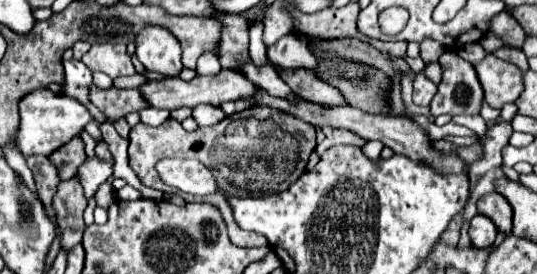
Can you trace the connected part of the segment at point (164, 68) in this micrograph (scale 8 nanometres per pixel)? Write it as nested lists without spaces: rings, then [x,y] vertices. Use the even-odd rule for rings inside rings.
[[[146,27],[136,37],[136,55],[148,73],[160,73],[162,77],[178,77],[184,65],[180,63],[178,39],[160,27]]]

